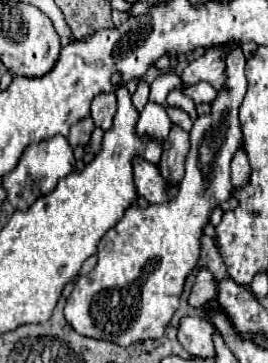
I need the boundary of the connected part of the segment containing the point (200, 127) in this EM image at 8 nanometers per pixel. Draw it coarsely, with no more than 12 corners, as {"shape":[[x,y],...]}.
{"shape":[[243,49],[193,123],[177,197],[129,207],[65,319],[129,347],[159,339],[235,195]]}

